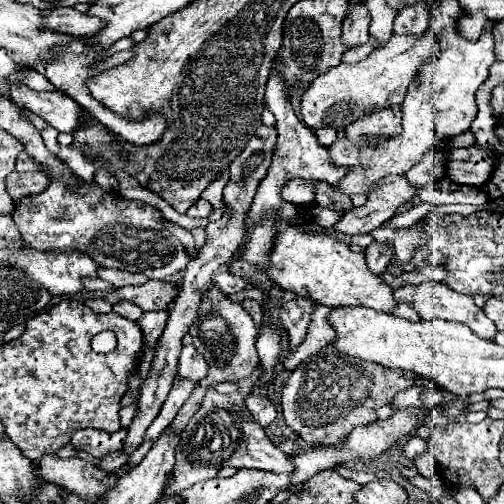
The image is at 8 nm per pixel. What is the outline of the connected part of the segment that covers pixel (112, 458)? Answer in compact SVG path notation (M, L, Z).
M116 451L116 453L104 455L100 461L96 461L96 467L100 467L100 469L110 473L110 471L116 471L118 467L122 467L126 461L128 461L128 457L122 451Z

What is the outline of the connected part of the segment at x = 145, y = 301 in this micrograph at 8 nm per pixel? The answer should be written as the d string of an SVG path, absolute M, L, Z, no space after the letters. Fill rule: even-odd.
M148 281L144 285L132 285L112 291L106 301L116 303L118 299L126 299L130 303L136 303L144 311L164 311L172 305L172 301L178 295L178 285L168 281Z

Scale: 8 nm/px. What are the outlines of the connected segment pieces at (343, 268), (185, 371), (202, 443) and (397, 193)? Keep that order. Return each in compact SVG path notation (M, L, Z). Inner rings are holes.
M284 221L278 223L278 237L268 275L282 289L288 289L296 295L310 295L314 301L328 307L362 305L388 315L398 307L392 287L368 269L364 253L354 253L348 245L330 239L328 235L308 235L302 231L302 227L288 225Z
M192 345L182 347L182 355L178 359L178 369L176 369L174 381L180 381L180 379L200 381L206 377L206 371L208 371L208 363L196 353L196 349Z
M238 385L238 391L230 395L222 395L216 389L206 391L200 409L182 431L180 447L176 447L174 483L168 487L166 493L180 493L198 481L212 479L222 467L252 467L276 473L292 471L290 455L278 451L268 439L266 431L254 423L252 415L248 415L248 407L244 407L246 395L248 389L244 389L244 385Z
M386 175L376 183L376 189L370 191L368 201L362 207L344 213L334 229L348 235L370 233L392 219L404 203L410 203L416 191L418 187L412 185L406 175Z

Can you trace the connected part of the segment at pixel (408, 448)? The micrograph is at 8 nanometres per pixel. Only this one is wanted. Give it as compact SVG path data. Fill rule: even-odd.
M412 437L412 439L408 439L408 443L404 445L404 451L402 451L402 455L408 459L408 461L416 461L416 457L420 457L420 455L424 455L428 451L428 443L422 439L422 437Z

